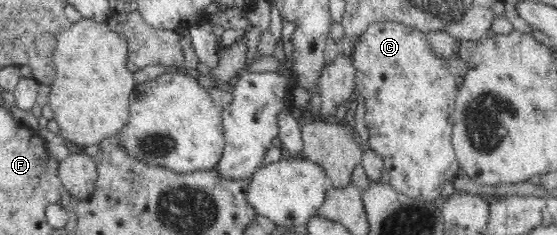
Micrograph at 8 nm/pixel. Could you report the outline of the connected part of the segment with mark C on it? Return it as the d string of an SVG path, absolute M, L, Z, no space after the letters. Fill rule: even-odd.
M373 22L354 41L351 54L353 68L357 68L356 89L364 99L364 120L369 138L364 146L383 157L383 169L389 173L391 186L407 197L440 202L440 187L459 172L460 167L453 149L453 121L456 95L456 76L449 70L446 60L434 55L417 28L406 23Z

